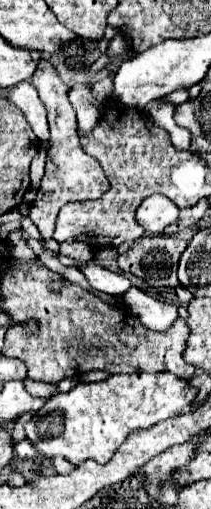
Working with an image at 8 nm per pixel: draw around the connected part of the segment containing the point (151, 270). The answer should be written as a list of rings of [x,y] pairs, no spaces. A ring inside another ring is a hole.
[[[141,237],[119,255],[119,269],[143,279],[151,289],[177,287],[177,263],[187,241],[177,237]]]

